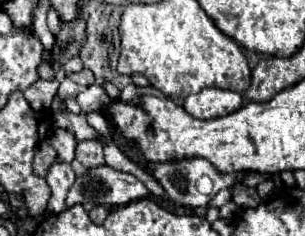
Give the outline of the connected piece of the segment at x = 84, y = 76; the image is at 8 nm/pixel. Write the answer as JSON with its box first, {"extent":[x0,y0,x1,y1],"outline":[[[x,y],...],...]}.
{"extent":[68,68,96,88],"outline":[[[88,68],[80,70],[78,74],[70,74],[68,78],[70,78],[70,80],[74,80],[74,82],[76,82],[78,86],[82,86],[82,88],[84,88],[84,86],[90,86],[90,84],[96,80],[96,78],[94,78],[94,74],[92,74],[92,70],[88,70]]]}

